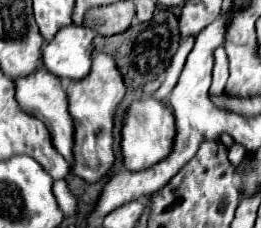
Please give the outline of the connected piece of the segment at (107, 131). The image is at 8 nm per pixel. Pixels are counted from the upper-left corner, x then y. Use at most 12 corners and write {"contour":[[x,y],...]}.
{"contour":[[109,54],[67,88],[73,172],[101,180],[115,162],[113,116],[125,96]]}

